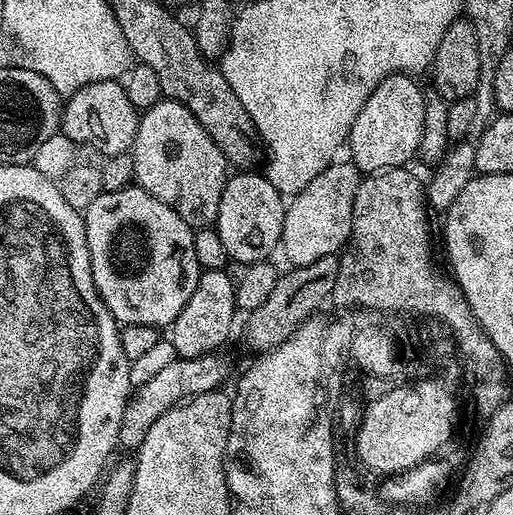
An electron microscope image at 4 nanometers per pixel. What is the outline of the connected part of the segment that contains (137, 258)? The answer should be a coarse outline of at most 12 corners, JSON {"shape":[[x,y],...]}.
{"shape":[[139,185],[83,216],[117,324],[161,329],[202,274],[193,228]]}

